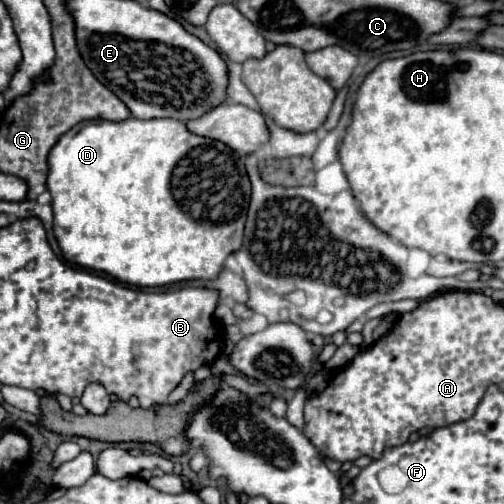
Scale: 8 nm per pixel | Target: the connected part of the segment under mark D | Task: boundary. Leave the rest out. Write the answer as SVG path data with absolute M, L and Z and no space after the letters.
M124 119L124 121L84 121L70 131L66 131L56 145L48 153L48 179L46 187L52 195L52 211L54 211L54 235L64 253L64 259L70 263L78 263L82 267L104 271L118 281L138 285L138 287L158 287L170 285L176 281L188 279L214 279L224 267L226 258L240 249L244 237L244 221L246 209L250 201L250 181L244 169L244 161L224 143L210 141L206 137L194 135L186 123L172 119Z

